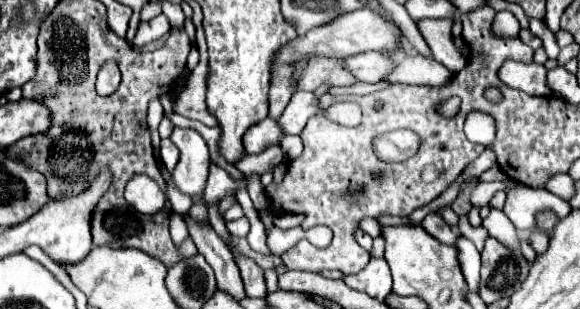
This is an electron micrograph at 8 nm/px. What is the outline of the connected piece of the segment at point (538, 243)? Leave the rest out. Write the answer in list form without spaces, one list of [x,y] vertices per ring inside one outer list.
[[[536,228],[536,230],[530,234],[530,244],[532,244],[532,248],[536,250],[536,254],[542,254],[542,252],[548,248],[548,242],[550,242],[550,232],[546,234],[544,230]]]

